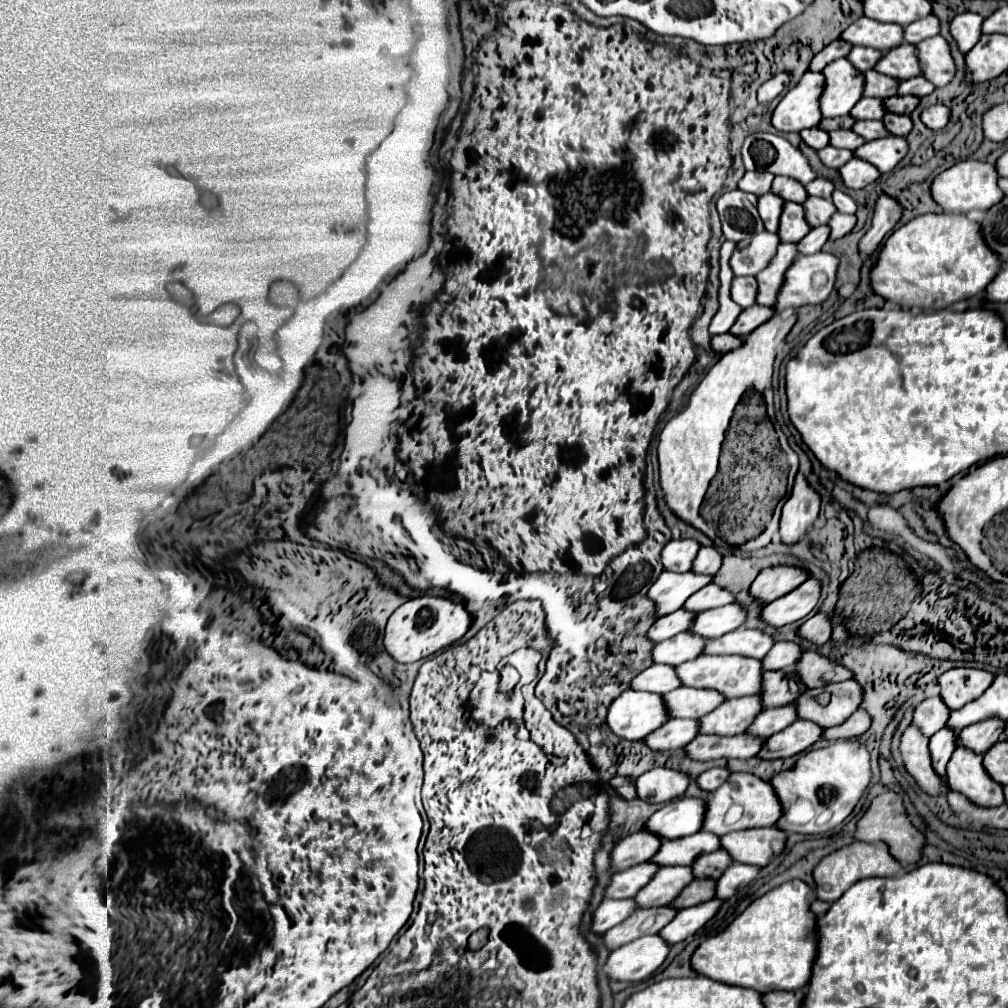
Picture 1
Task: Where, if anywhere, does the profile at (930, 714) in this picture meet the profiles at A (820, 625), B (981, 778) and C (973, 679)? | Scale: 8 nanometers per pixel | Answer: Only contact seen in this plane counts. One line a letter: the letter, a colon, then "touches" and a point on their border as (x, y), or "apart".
A: apart
B: apart
C: touches (941, 701)

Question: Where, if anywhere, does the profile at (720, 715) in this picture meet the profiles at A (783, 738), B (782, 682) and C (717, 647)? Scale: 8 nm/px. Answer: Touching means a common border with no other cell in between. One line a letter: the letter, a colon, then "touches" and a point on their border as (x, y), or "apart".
A: apart
B: touches (761, 700)
C: apart

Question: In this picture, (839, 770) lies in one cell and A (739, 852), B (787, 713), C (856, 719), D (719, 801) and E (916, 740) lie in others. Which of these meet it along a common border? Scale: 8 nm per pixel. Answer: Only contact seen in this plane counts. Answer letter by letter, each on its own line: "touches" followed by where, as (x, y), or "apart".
A: touches (780, 829)
B: apart
C: touches (843, 739)
D: touches (777, 801)
E: apart

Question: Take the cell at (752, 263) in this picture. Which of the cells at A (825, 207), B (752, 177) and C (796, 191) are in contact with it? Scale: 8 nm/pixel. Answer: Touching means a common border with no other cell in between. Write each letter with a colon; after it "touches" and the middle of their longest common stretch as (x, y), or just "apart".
A: apart
B: apart
C: apart

